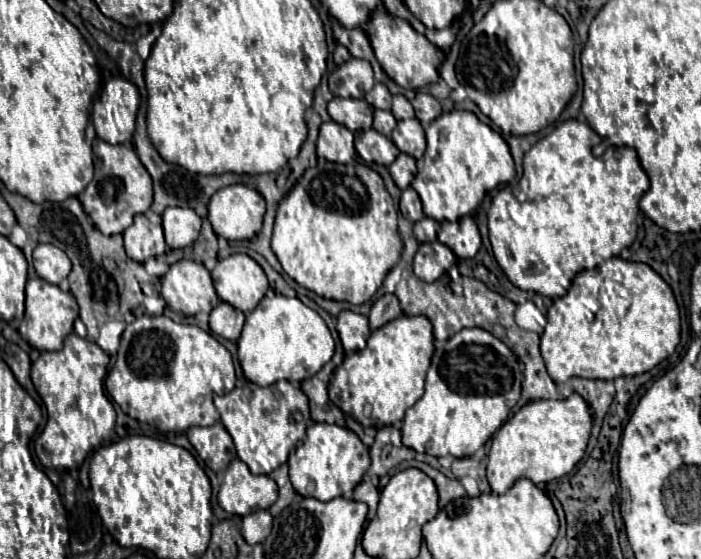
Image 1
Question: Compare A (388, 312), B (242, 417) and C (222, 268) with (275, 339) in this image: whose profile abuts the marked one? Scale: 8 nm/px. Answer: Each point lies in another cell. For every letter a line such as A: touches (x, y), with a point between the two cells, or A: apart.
A: apart
B: touches (276, 381)
C: touches (258, 303)

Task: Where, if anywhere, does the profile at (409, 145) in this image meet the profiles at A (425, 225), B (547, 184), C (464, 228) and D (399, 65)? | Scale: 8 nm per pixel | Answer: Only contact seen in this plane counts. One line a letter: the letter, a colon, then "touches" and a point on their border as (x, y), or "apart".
A: apart
B: apart
C: apart
D: apart

